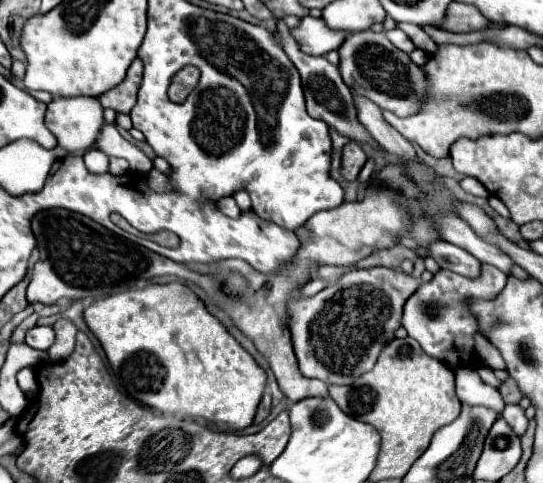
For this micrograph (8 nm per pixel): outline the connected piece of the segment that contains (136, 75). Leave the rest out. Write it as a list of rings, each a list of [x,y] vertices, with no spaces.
[[[137,57],[131,63],[131,67],[129,67],[127,77],[117,87],[113,87],[107,93],[103,93],[103,95],[97,97],[99,103],[103,107],[111,107],[115,111],[129,113],[137,101],[139,83],[141,83],[141,71],[143,71],[143,61]]]

